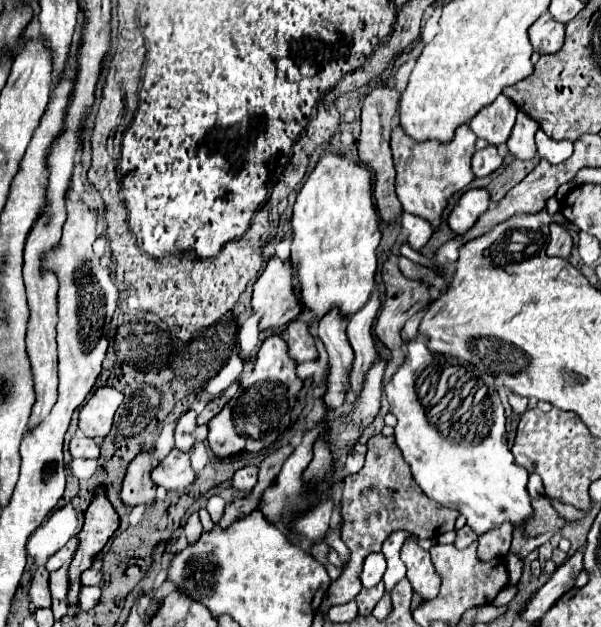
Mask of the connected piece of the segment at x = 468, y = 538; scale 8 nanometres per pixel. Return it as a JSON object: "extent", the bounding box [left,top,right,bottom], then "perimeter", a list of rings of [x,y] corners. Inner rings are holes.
{"extent":[454,526,478,550],"perimeter":[[[464,526],[460,530],[456,530],[456,540],[454,540],[454,546],[460,550],[460,548],[466,548],[468,544],[472,544],[478,536],[472,532],[470,526]]]}

